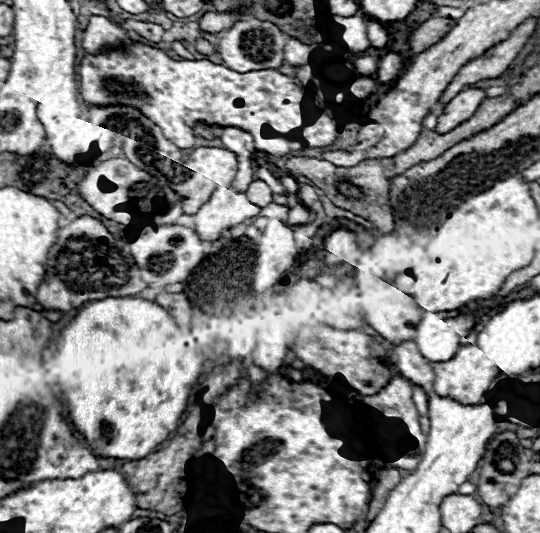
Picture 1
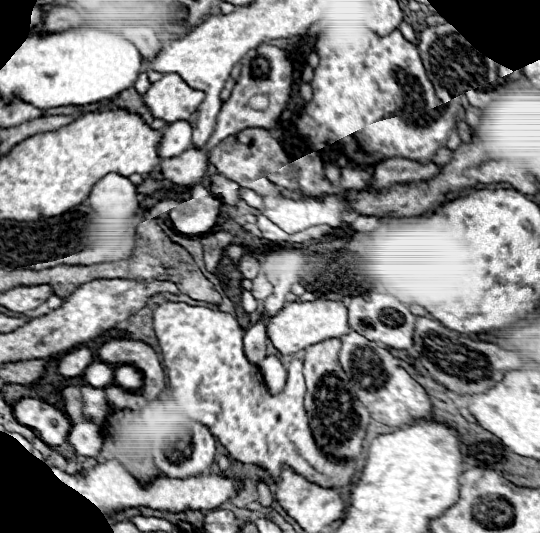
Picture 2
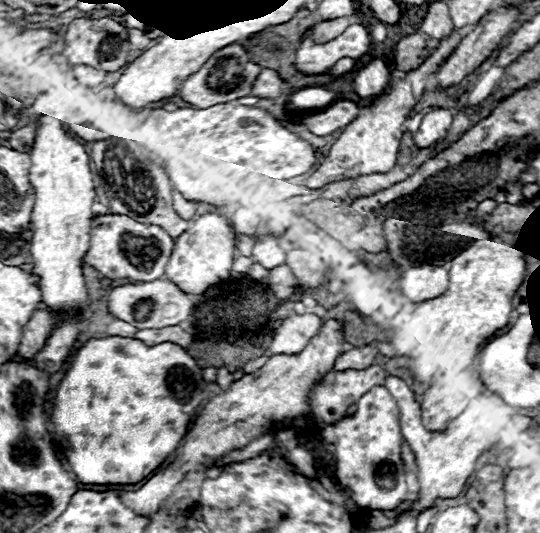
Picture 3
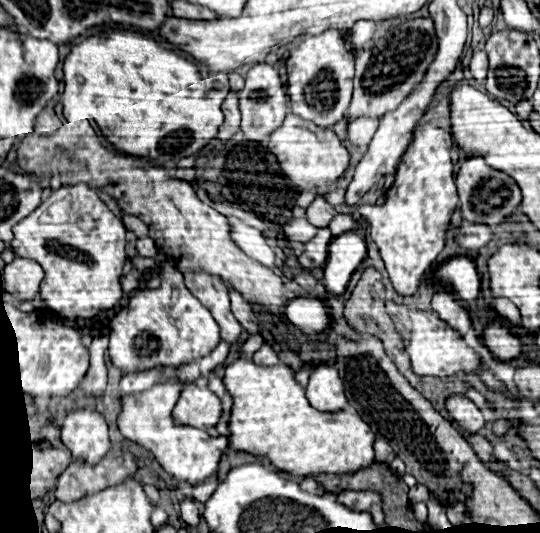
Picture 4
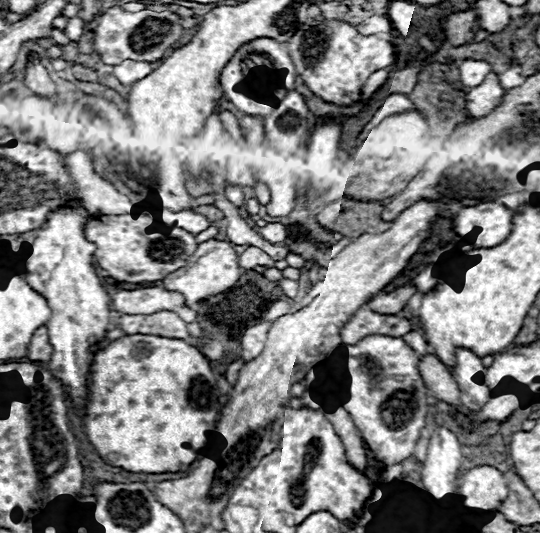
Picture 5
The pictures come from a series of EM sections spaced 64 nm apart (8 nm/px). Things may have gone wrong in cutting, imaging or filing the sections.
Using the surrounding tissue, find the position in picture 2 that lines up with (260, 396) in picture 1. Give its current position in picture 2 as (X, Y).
(383, 171)

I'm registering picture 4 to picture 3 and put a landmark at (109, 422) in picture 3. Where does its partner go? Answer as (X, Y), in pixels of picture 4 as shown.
(120, 82)

